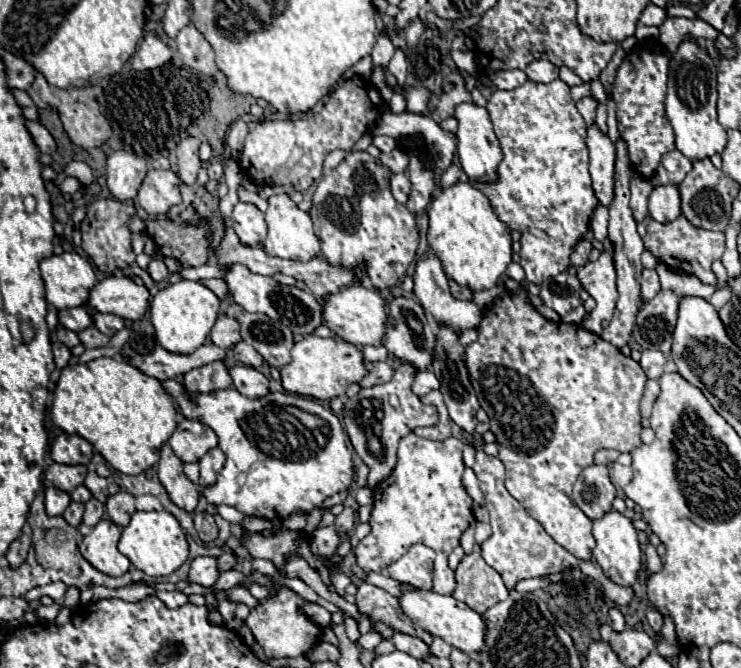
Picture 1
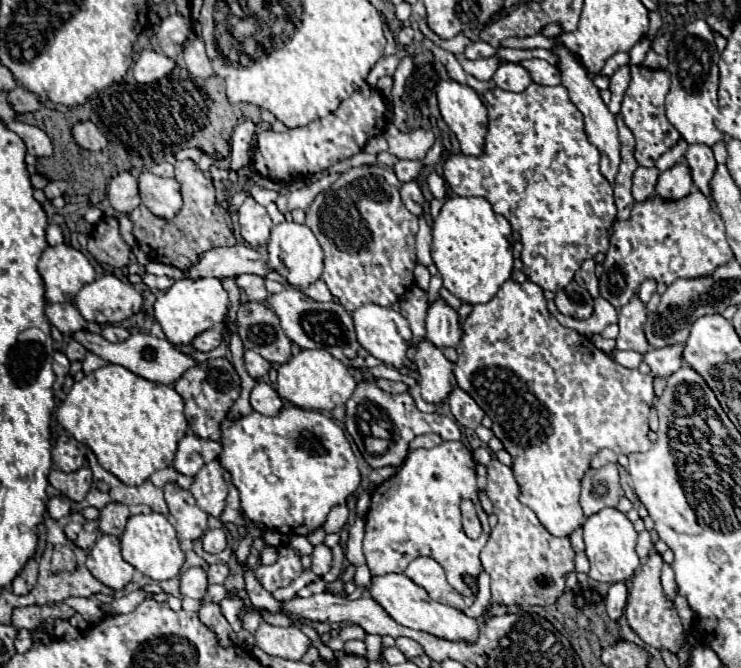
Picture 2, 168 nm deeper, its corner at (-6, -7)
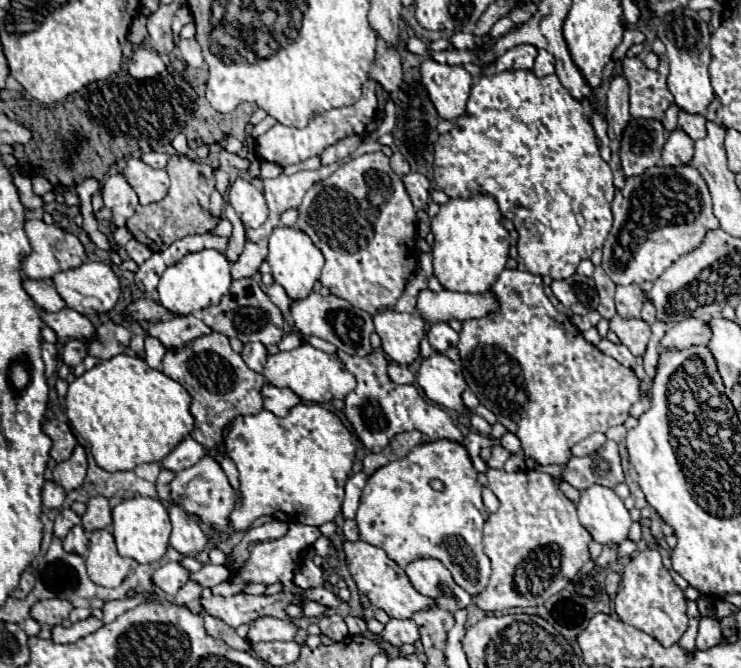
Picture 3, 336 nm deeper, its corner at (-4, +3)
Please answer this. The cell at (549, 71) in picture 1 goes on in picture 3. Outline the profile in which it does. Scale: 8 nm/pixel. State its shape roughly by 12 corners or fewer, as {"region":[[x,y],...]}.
{"region":[[538,50],[532,72],[538,78],[554,74],[554,56]]}

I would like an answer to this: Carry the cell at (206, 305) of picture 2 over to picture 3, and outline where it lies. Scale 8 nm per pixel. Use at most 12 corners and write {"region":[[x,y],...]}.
{"region":[[216,250],[166,268],[160,304],[174,316],[218,304],[232,284]]}

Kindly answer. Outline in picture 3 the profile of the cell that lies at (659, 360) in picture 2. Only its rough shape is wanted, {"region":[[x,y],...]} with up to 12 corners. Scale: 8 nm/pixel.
{"region":[[706,322],[672,324],[660,352],[684,350],[710,340]]}

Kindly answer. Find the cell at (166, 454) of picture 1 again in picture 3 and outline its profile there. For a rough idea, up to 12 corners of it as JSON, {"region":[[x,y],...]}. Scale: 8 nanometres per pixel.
{"region":[[170,500],[170,546],[198,554],[206,546],[200,524]]}

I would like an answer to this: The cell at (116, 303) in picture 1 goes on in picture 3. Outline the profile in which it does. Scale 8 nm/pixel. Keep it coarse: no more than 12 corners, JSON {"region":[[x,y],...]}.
{"region":[[104,262],[52,278],[66,306],[80,314],[110,312],[122,292]]}

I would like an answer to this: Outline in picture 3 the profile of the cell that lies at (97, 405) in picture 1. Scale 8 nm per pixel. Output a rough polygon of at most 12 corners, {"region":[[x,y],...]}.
{"region":[[118,354],[68,386],[100,468],[162,462],[192,432],[190,394]]}

